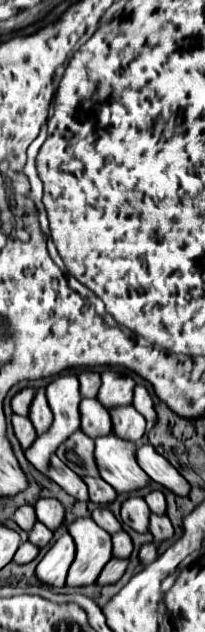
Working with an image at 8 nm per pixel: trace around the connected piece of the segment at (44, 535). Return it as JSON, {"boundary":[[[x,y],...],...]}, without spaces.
{"boundary":[[[36,522],[34,528],[28,532],[28,540],[38,546],[38,548],[44,548],[50,540],[52,540],[52,532],[42,524],[42,522]]]}

